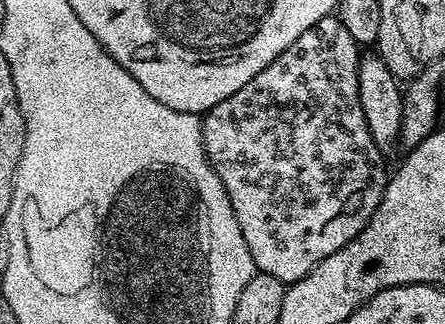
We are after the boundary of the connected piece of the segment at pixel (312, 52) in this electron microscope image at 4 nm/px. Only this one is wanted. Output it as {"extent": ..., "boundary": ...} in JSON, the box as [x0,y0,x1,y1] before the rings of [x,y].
{"extent":[202,16,386,284],"boundary":[[[329,16],[318,20],[318,24],[306,28],[306,32],[302,32],[302,36],[298,36],[298,40],[294,40],[294,44],[290,44],[290,48],[286,48],[282,56],[266,64],[266,68],[262,68],[262,72],[258,72],[258,76],[254,76],[250,84],[238,88],[234,96],[226,96],[222,104],[209,110],[202,118],[204,151],[218,180],[222,180],[226,188],[226,196],[234,208],[234,216],[238,216],[238,228],[242,228],[242,237],[246,239],[246,248],[250,248],[250,256],[254,256],[256,269],[261,274],[269,274],[282,280],[285,284],[302,280],[319,262],[326,260],[326,256],[350,244],[350,240],[354,240],[354,236],[358,236],[358,232],[368,226],[370,216],[376,211],[384,195],[386,170],[384,174],[384,166],[380,163],[382,151],[374,144],[370,128],[366,128],[366,116],[362,116],[362,100],[358,100],[358,68],[362,54],[356,50],[359,50],[358,43],[354,36],[350,36],[350,32],[346,32],[339,18]]]}

